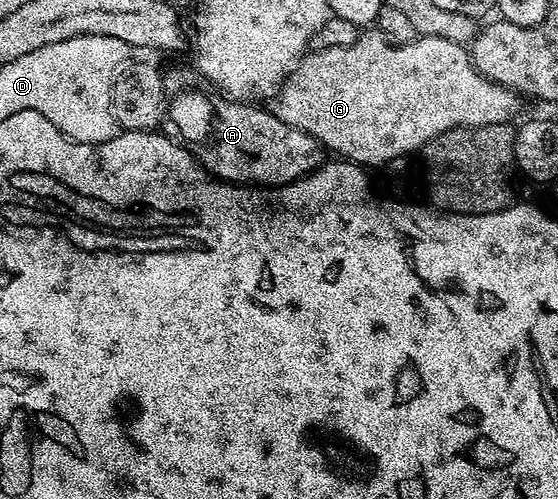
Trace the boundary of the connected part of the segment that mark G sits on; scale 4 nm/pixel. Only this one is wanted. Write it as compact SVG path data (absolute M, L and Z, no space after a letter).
M376 29L366 30L349 47L323 48L321 50L310 50L302 55L296 67L285 76L285 82L281 85L281 90L275 96L275 113L282 119L286 127L294 127L302 136L309 139L317 139L321 142L322 148L334 151L334 156L342 160L356 163L366 169L372 167L380 168L387 165L395 157L400 155L412 156L413 151L420 152L425 144L430 143L439 133L447 133L456 127L478 127L479 125L495 125L496 123L509 123L512 115L517 111L518 92L509 90L508 87L501 87L498 83L492 83L483 73L477 71L477 66L473 64L473 56L462 44L455 41L447 41L443 37L420 36L409 43L392 43L383 33Z

